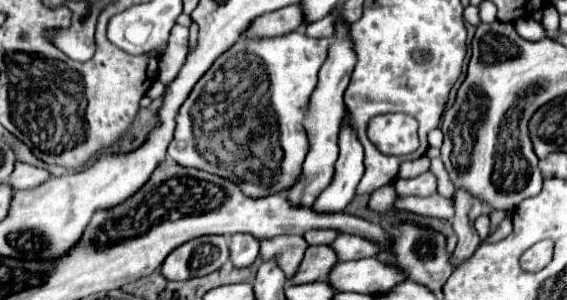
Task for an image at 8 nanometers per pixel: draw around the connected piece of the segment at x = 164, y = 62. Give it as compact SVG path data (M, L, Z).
M175 25L175 27L171 29L169 43L167 43L165 51L163 51L161 57L159 57L157 79L159 79L163 85L169 85L169 83L177 77L177 73L181 71L181 67L183 67L183 63L185 63L185 57L187 57L187 53L189 53L187 39L189 39L189 27Z

